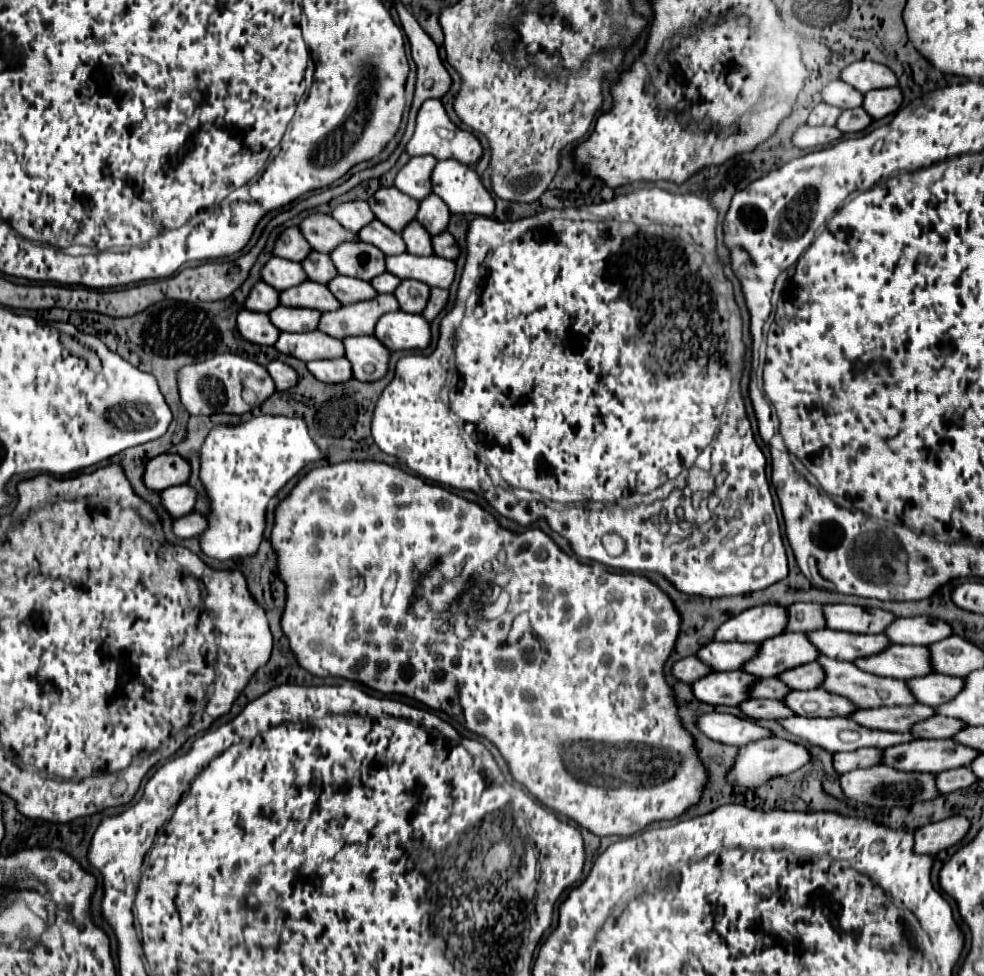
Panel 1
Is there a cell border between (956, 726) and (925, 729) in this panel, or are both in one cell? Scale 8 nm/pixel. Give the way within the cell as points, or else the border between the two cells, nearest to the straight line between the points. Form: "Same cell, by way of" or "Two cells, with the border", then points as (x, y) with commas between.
Same cell, by way of (940, 731)

